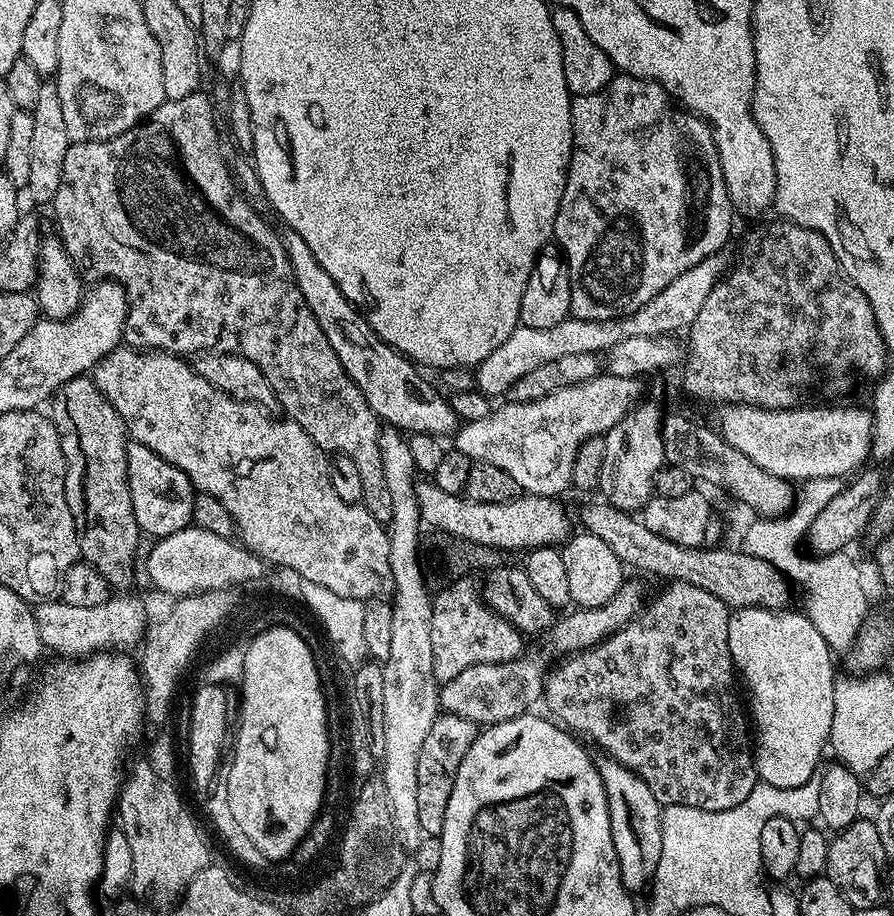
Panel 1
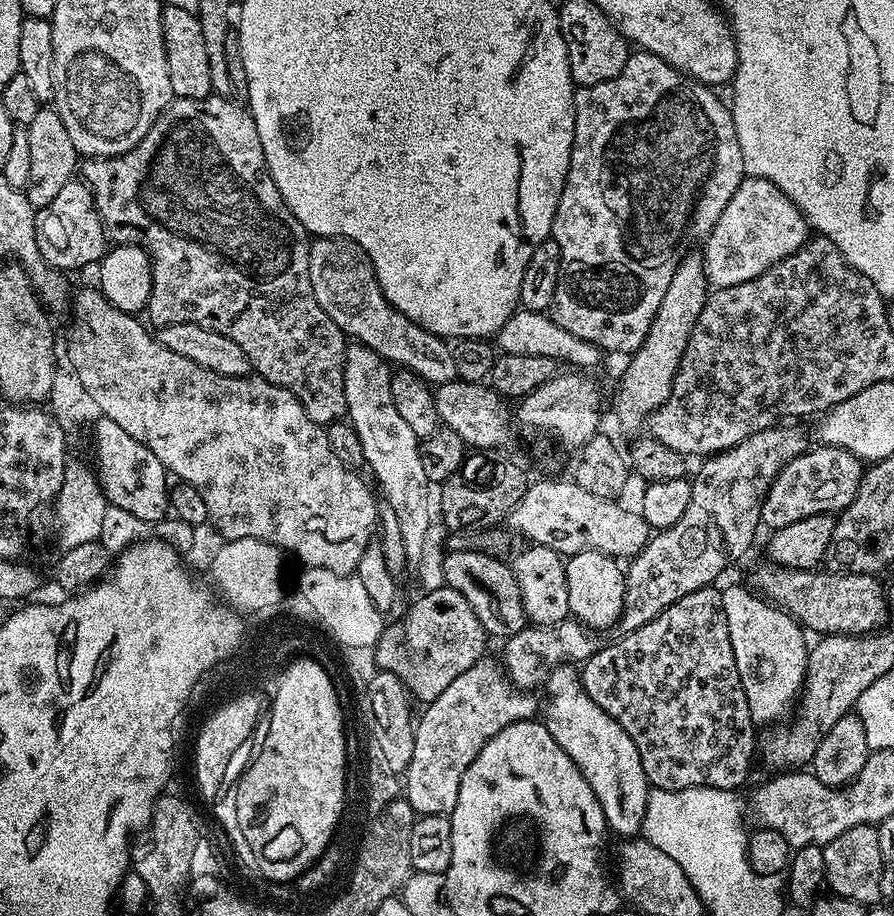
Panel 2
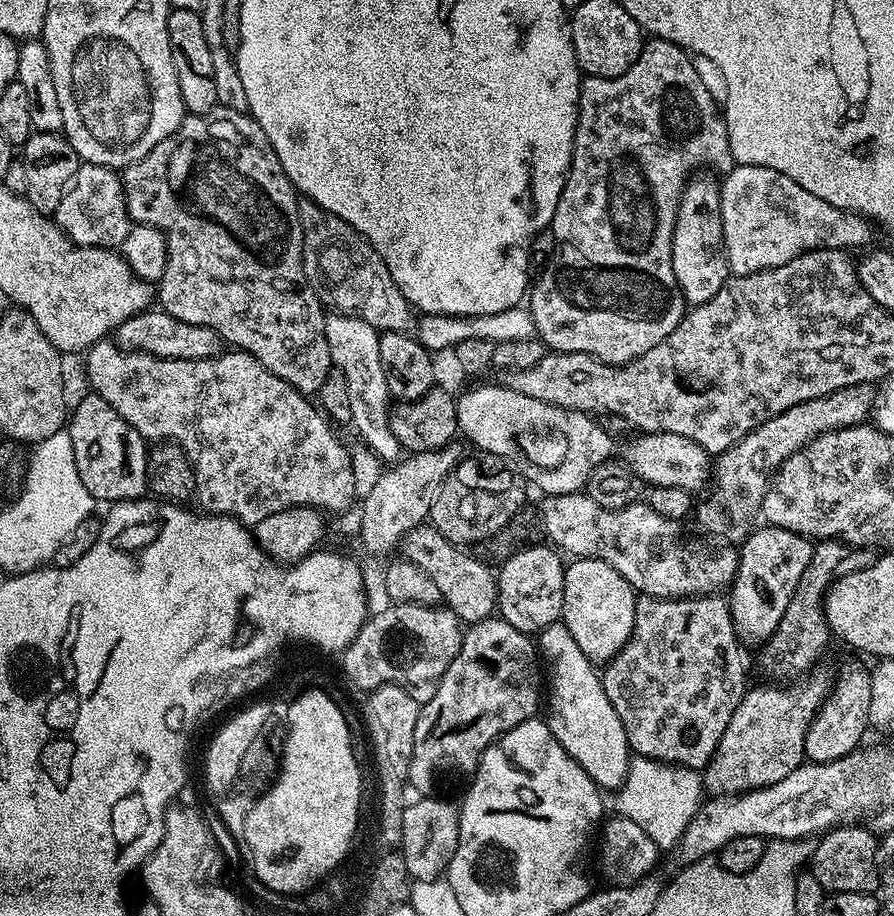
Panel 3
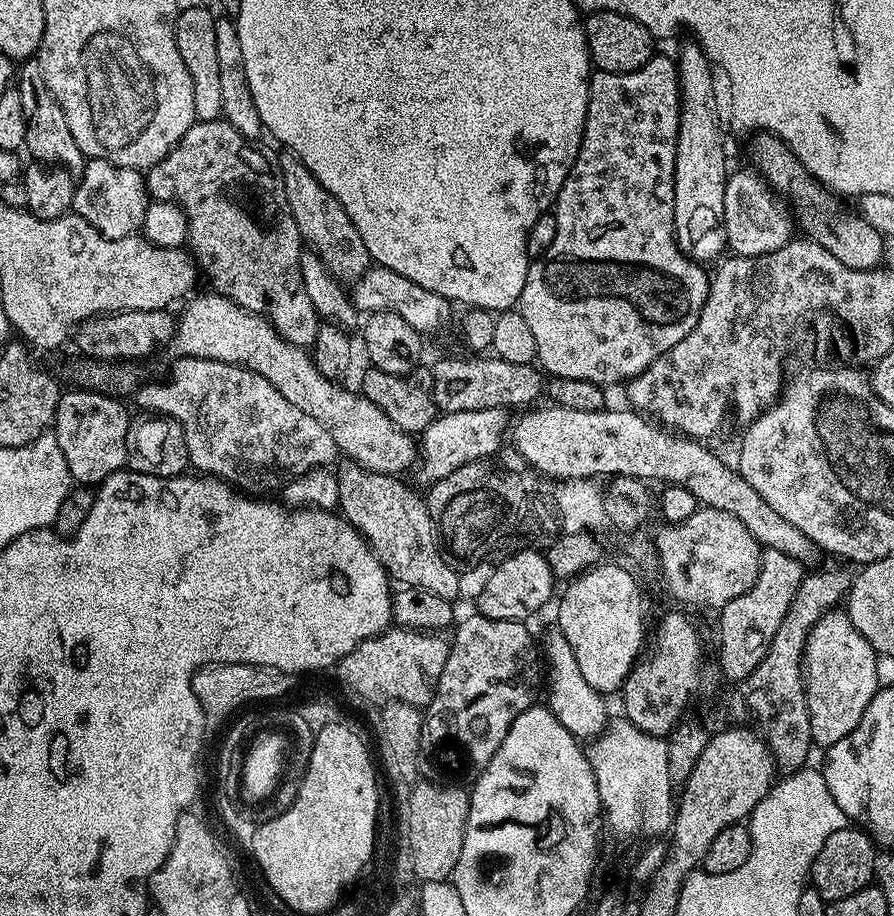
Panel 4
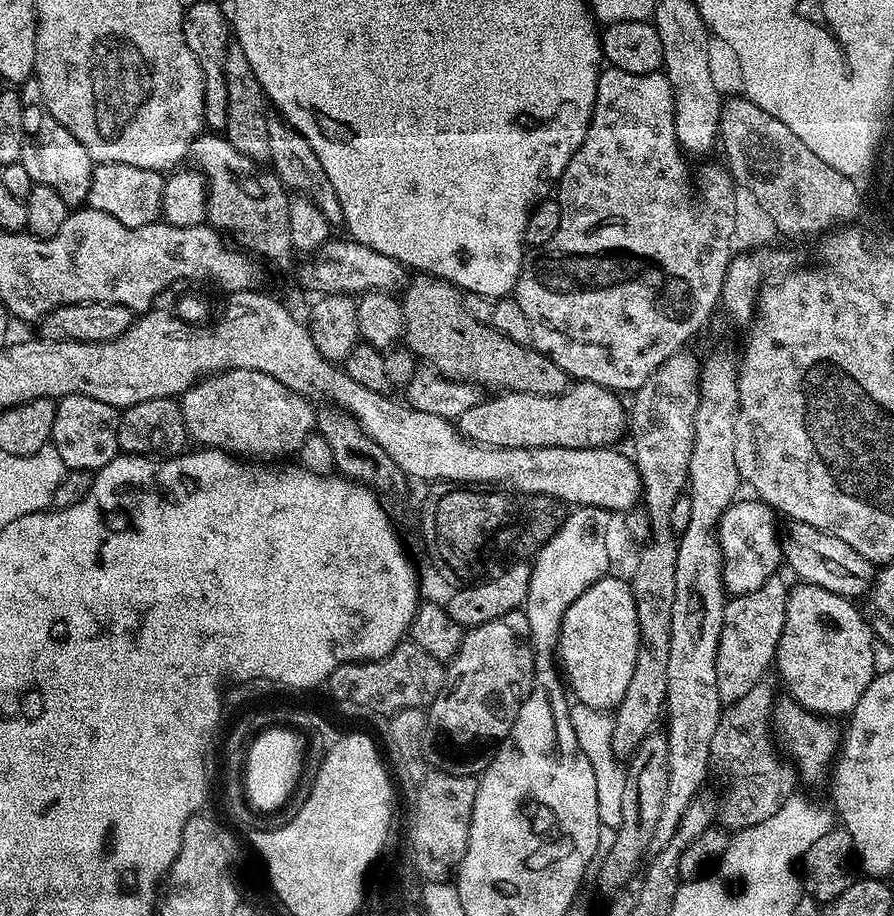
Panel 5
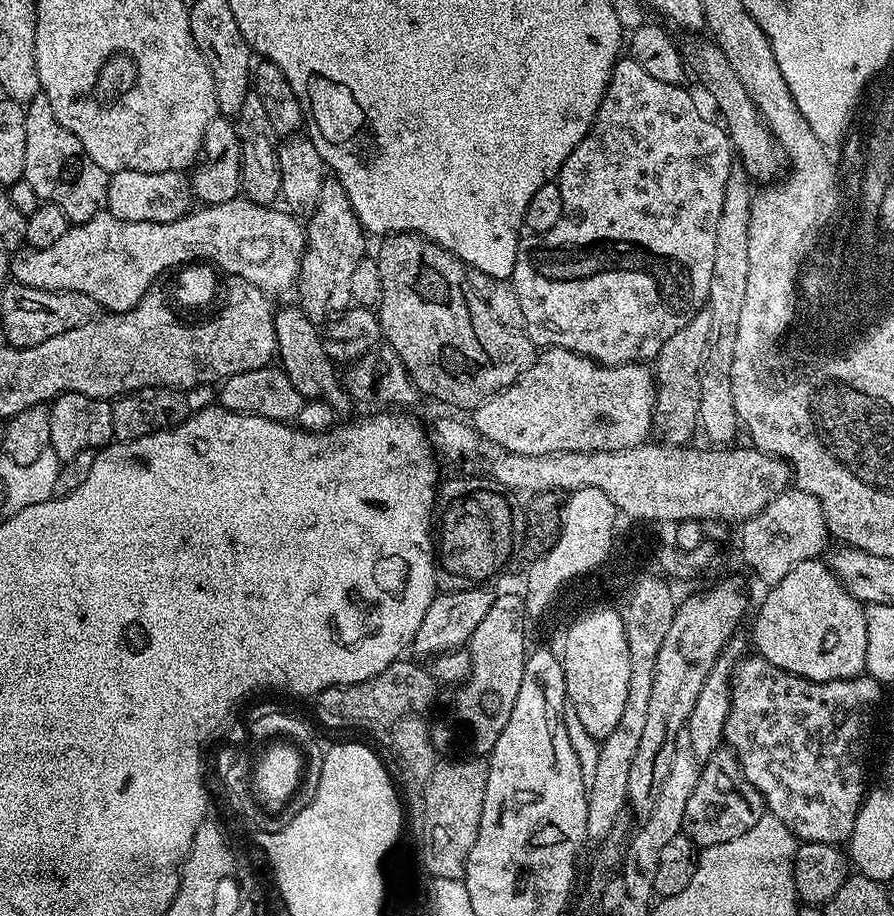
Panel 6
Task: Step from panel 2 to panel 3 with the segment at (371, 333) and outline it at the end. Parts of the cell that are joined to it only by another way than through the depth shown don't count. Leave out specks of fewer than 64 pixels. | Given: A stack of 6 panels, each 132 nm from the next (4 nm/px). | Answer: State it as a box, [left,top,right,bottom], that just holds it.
[298,198,414,333]

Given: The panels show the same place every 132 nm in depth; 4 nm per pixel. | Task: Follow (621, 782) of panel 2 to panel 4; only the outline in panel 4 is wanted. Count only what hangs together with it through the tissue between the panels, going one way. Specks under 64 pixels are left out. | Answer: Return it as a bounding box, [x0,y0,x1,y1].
[542,627,610,742]

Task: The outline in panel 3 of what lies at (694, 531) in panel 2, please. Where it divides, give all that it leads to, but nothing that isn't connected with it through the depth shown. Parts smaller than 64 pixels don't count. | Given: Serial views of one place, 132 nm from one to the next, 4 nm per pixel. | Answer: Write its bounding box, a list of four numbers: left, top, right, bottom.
[694,384,878,545]

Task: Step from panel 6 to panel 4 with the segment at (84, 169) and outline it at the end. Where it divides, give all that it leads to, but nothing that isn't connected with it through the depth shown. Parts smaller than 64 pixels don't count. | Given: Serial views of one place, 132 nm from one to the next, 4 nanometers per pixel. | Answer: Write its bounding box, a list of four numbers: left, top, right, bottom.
[18,58,86,178]

